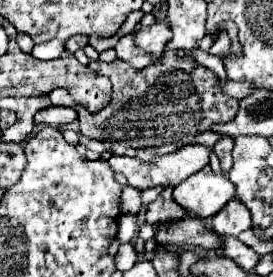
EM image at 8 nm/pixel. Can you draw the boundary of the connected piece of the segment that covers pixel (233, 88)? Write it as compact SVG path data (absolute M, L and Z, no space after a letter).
M222 82L222 88L226 94L230 94L236 100L242 100L256 90L252 84L246 84L246 82Z

